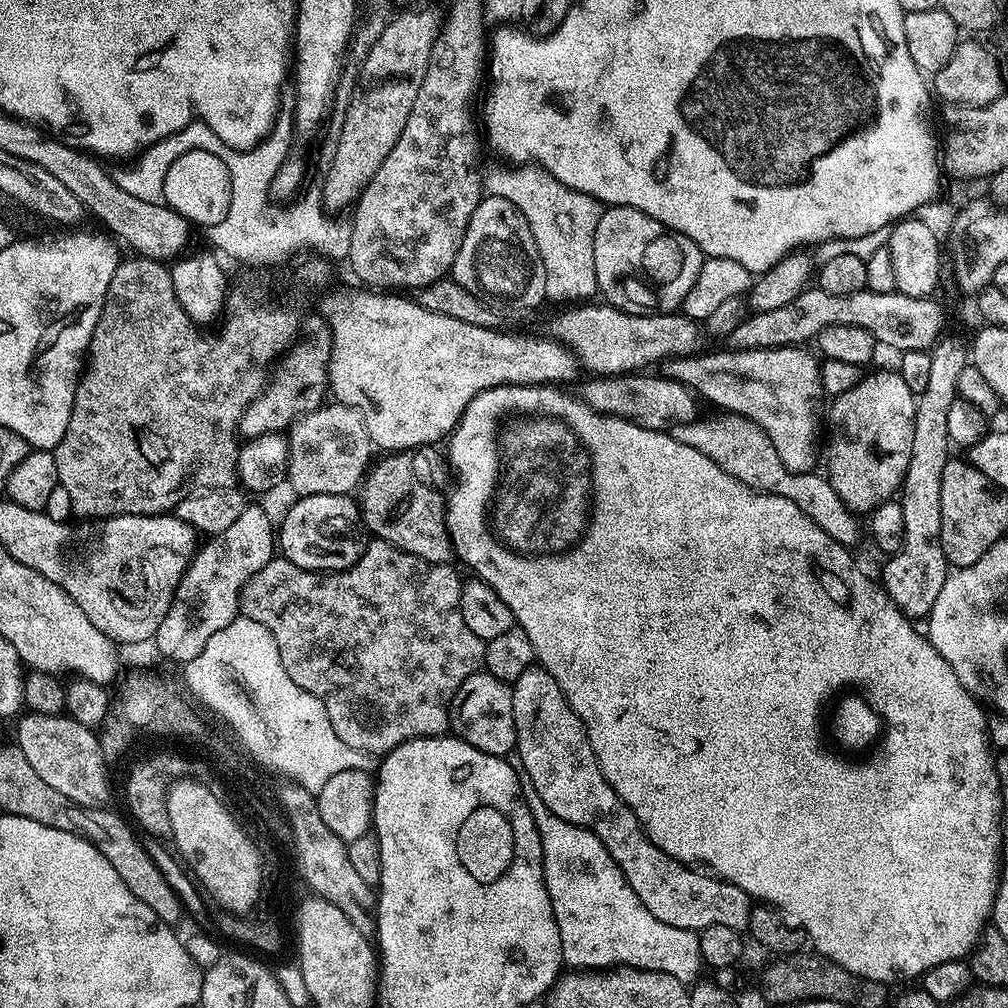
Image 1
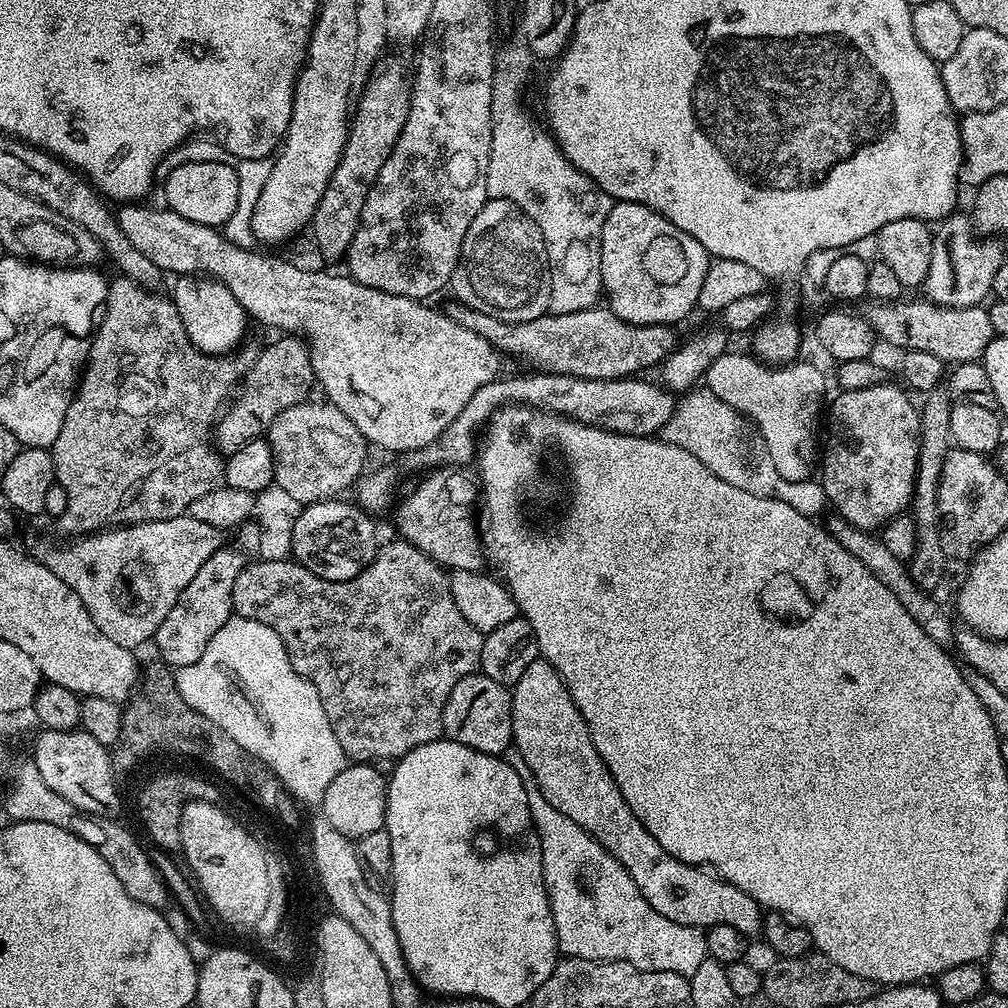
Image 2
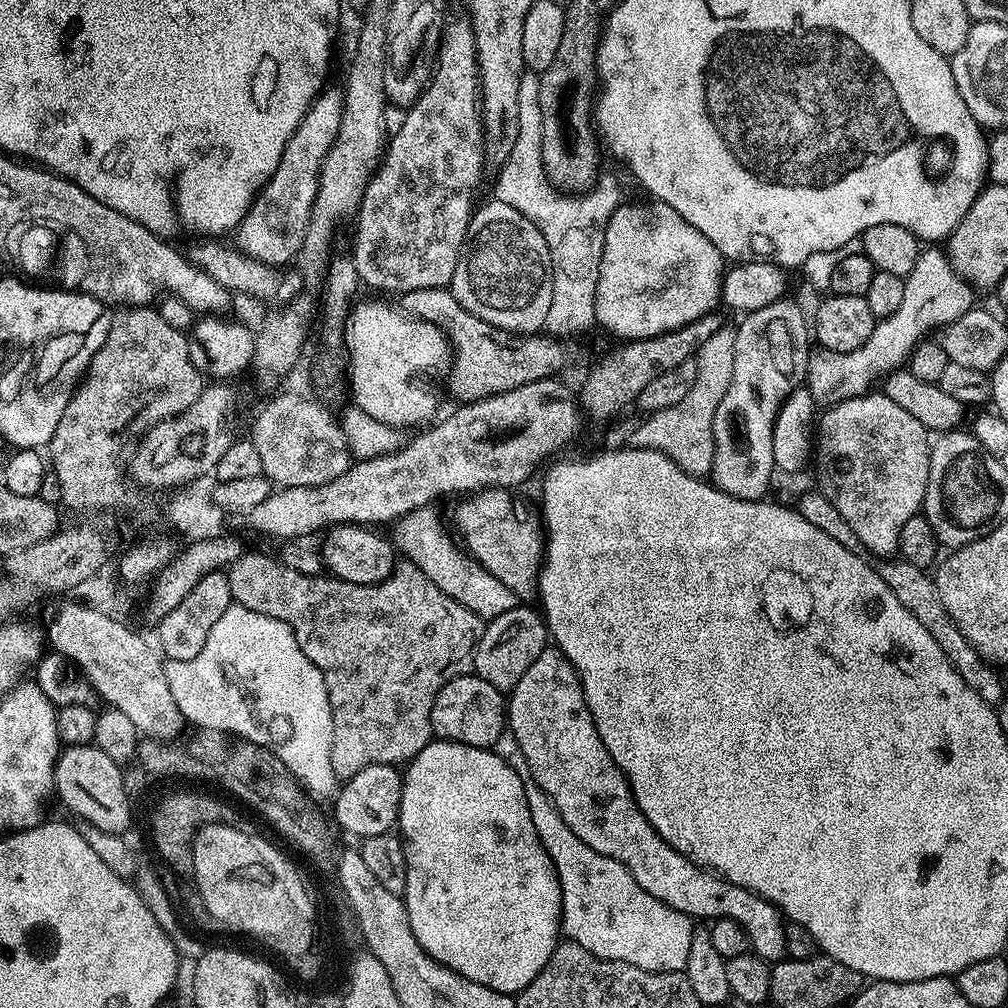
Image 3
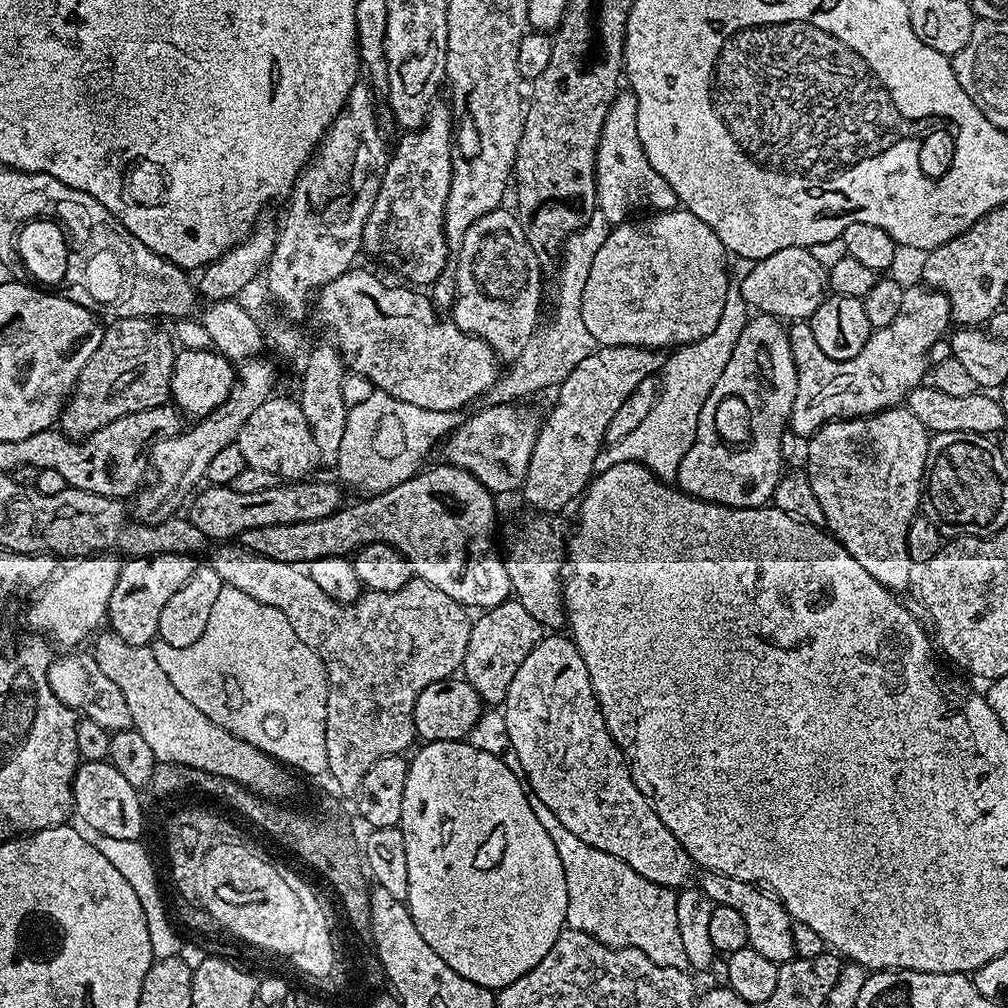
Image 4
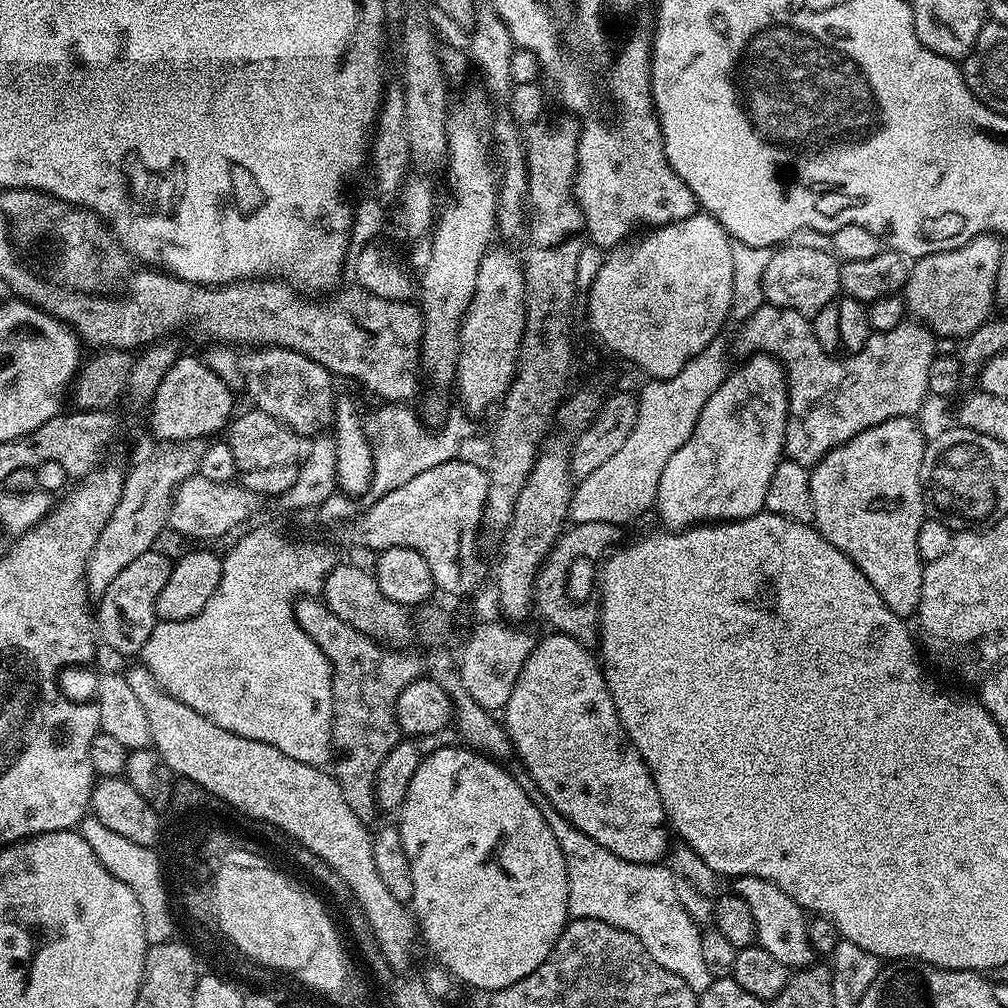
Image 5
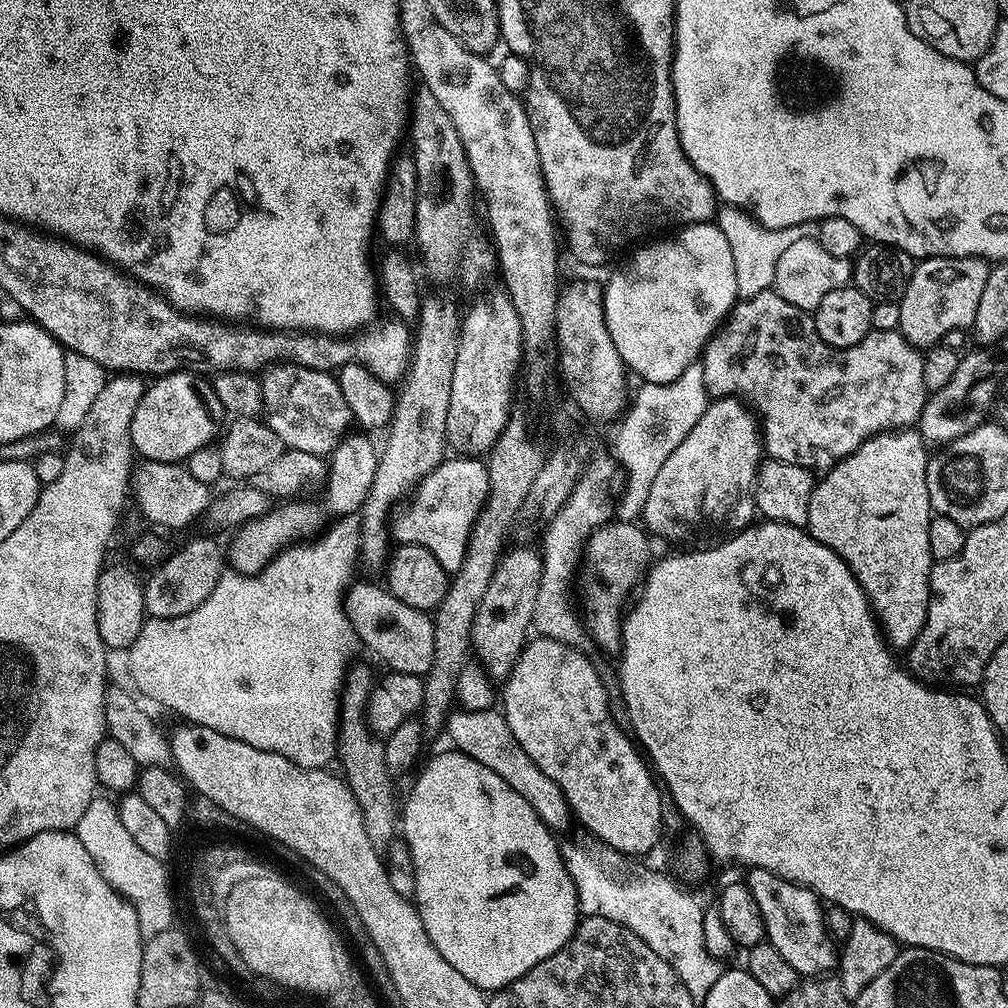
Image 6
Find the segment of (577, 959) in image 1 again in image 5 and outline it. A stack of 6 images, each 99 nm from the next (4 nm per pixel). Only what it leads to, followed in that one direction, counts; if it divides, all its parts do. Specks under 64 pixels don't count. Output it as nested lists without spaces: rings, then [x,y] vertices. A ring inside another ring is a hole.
[[[536,794],[532,796],[532,801],[534,806],[538,806],[542,818],[546,818],[554,838],[558,838],[562,858],[566,858],[569,917],[578,920],[594,918],[634,934],[658,966],[670,970],[670,974],[678,974],[678,978],[682,978],[692,992],[705,992],[712,985],[714,973],[704,957],[704,944],[700,941],[702,928],[683,909],[670,868],[660,862],[626,862],[610,854],[610,850],[598,846],[594,838],[586,838],[586,834],[573,826],[546,797]]]

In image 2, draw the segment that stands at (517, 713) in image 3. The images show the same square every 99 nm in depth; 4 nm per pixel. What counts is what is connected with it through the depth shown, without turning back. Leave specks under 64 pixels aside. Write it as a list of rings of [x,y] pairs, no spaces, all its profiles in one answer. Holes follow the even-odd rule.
[[[543,658],[530,663],[522,673],[522,678],[510,688],[512,693],[512,739],[514,748],[520,751],[524,759],[524,768],[534,774],[536,785],[540,792],[554,806],[554,810],[562,810],[570,822],[586,829],[603,848],[615,858],[620,865],[634,878],[634,886],[662,914],[662,918],[670,918],[670,922],[678,922],[682,926],[694,926],[695,928],[709,929],[714,926],[734,926],[743,936],[749,938],[759,937],[764,926],[765,913],[760,903],[750,894],[746,894],[738,886],[734,886],[728,880],[722,880],[719,876],[703,867],[687,864],[662,850],[656,839],[634,818],[634,810],[626,806],[626,798],[618,790],[613,782],[610,770],[602,762],[598,750],[594,750],[594,742],[590,738],[590,730],[574,702],[570,698],[568,688],[564,685],[564,679],[550,666],[550,662]]]

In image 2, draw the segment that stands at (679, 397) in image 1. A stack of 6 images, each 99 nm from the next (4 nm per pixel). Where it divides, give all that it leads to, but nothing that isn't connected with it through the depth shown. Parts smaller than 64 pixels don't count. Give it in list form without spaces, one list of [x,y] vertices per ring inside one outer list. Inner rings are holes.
[[[533,371],[532,376],[512,376],[509,380],[497,378],[491,380],[478,390],[474,390],[474,398],[462,406],[462,414],[446,426],[446,430],[434,442],[422,446],[417,452],[407,457],[408,464],[412,468],[424,468],[423,470],[435,470],[441,466],[468,466],[473,463],[478,452],[478,433],[485,427],[486,421],[494,412],[510,404],[527,404],[529,408],[543,408],[546,412],[556,412],[559,416],[567,416],[583,424],[589,424],[595,428],[601,428],[607,432],[617,432],[627,436],[651,436],[655,437],[663,430],[666,422],[674,414],[678,403],[677,397],[659,383],[644,380],[648,378],[625,378],[622,380],[587,380],[581,376],[567,376],[566,374],[554,374],[553,372]]]

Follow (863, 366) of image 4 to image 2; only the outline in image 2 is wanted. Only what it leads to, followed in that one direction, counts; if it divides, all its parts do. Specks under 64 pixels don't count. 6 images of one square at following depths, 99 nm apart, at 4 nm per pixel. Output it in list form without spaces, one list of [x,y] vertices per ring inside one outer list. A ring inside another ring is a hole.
[[[953,214],[935,229],[930,270],[926,270],[922,285],[923,295],[927,299],[947,308],[974,308],[983,305],[989,299],[998,266],[1006,263],[1004,248],[1000,245],[1003,243],[996,238],[978,238],[973,225],[965,217],[964,220],[959,214]]]

